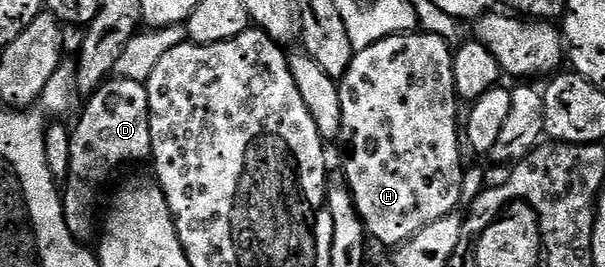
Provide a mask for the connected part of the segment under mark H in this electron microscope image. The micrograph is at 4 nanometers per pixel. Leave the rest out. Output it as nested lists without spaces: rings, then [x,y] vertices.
[[[421,30],[407,32],[405,35],[386,37],[374,45],[368,46],[362,52],[354,53],[354,60],[347,66],[346,73],[340,79],[338,89],[340,90],[342,125],[337,143],[342,144],[343,170],[341,169],[341,171],[344,173],[346,186],[354,196],[354,205],[360,214],[363,226],[366,228],[367,237],[371,241],[379,240],[387,250],[393,250],[408,238],[415,236],[420,230],[424,230],[424,226],[444,218],[460,205],[460,190],[462,189],[462,173],[464,171],[464,163],[462,164],[464,144],[460,139],[460,112],[458,116],[460,101],[458,92],[454,89],[454,54],[451,45],[447,44],[444,38]]]

